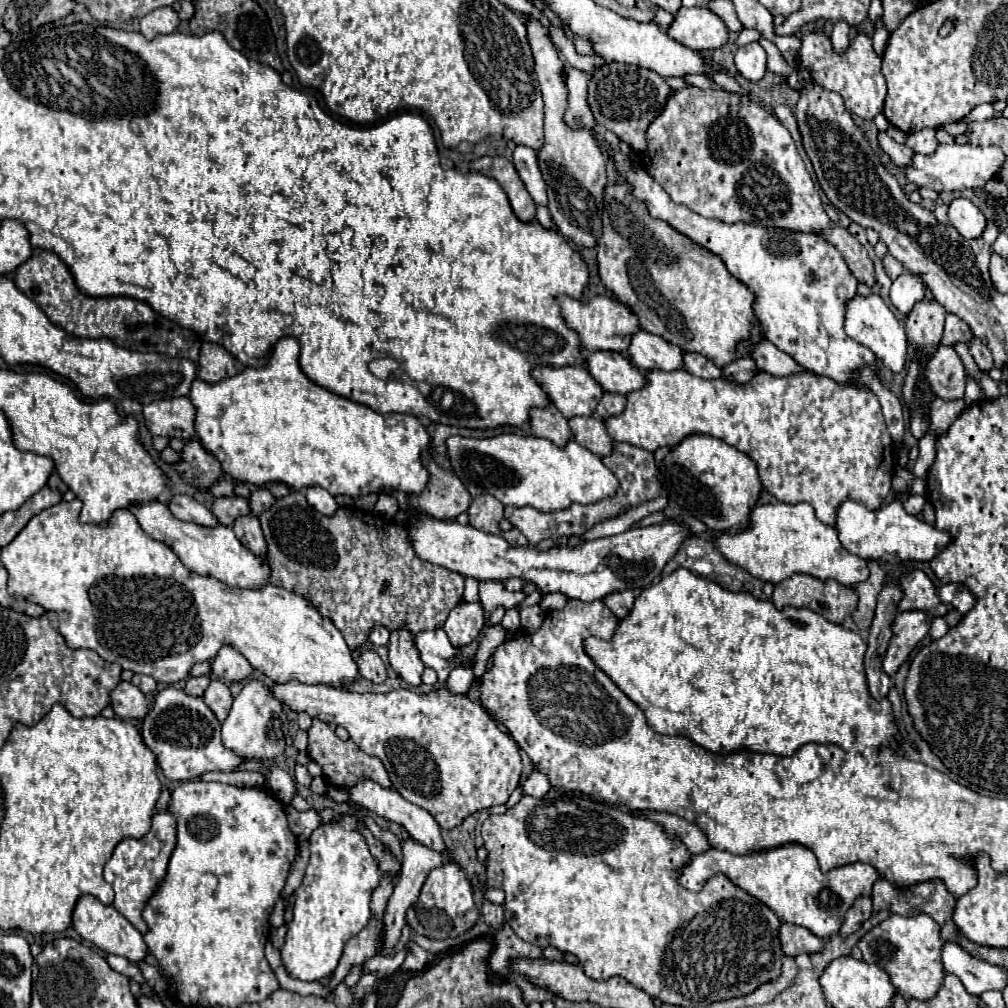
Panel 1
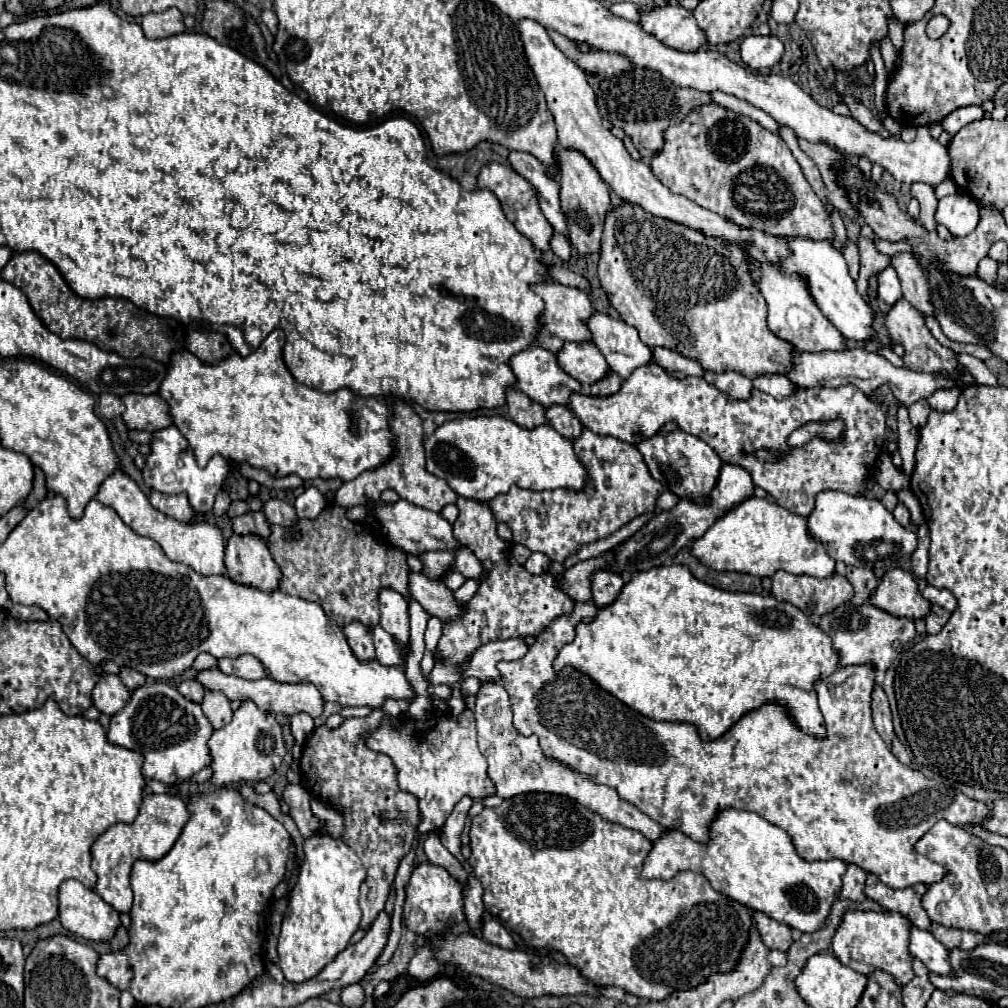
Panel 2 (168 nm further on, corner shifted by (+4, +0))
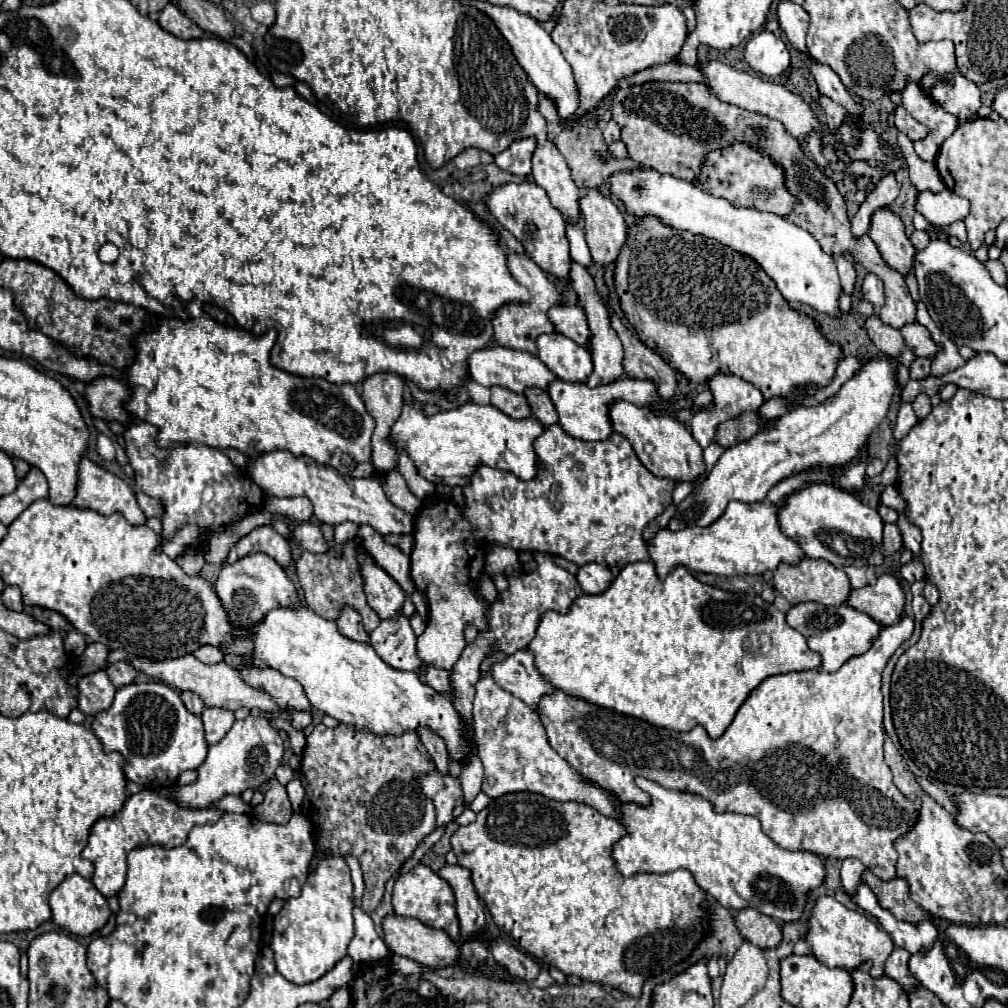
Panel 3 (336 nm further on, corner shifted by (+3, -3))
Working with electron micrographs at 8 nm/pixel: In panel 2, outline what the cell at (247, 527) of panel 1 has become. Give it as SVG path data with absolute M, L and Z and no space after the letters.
M233 535L225 547L227 577L235 583L275 591L279 587L279 565L271 559L267 543L257 535Z

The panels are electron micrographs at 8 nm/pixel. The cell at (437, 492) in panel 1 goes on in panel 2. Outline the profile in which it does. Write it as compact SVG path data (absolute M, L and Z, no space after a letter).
M393 397L395 405L391 409L391 433L395 435L395 459L389 459L383 463L383 467L375 467L375 471L363 471L363 475L355 477L353 481L347 481L337 493L335 493L335 503L341 507L355 507L355 505L365 505L367 499L379 499L381 491L385 489L395 489L403 499L409 503L435 511L439 513L445 505L455 503L457 495L451 491L451 487L425 471L425 451L423 451L423 421L421 417L413 411L413 407L403 401Z

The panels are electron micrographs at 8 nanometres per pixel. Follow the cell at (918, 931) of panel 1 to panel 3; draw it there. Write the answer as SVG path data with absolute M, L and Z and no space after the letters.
M830 896L818 898L810 918L810 930L804 936L804 940L814 950L814 956L828 968L838 966L838 968L846 968L848 972L854 972L864 962L872 960L872 978L884 976L884 964L894 950L892 936L884 928L880 928L868 916L846 908L844 904L840 904Z

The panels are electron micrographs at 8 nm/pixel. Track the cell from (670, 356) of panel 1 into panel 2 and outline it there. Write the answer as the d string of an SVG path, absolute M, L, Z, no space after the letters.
M595 311L595 315L587 319L587 329L609 367L623 379L627 379L637 367L651 363L651 349L639 339L635 327L621 319L611 319L609 315Z

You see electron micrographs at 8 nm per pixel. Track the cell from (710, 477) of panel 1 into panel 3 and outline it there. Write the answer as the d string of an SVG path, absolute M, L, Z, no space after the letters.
M616 402L612 404L610 418L614 430L630 440L636 456L654 476L670 478L674 482L696 482L706 474L702 446L692 438L684 424L674 420L674 416L656 416L648 408L638 408L630 402Z

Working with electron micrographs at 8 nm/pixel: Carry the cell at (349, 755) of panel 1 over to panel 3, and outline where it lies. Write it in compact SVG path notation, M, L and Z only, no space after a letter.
M318 724L308 736L300 766L300 780L306 790L302 814L310 820L314 828L316 848L340 856L352 854L360 860L366 884L362 896L362 910L366 914L372 914L376 910L376 906L382 902L386 882L412 856L420 840L436 826L432 802L424 798L420 786L416 786L416 774L426 774L428 770L432 770L432 766L434 762L428 750L422 746L418 734L412 730L394 736L372 734L370 730L354 730L346 724L338 724L336 728L326 728L324 724Z

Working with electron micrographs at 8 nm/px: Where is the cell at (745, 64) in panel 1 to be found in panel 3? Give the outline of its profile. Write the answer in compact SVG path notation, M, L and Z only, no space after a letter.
M756 32L746 48L744 58L750 68L764 76L778 76L790 66L790 54L786 44L772 32Z

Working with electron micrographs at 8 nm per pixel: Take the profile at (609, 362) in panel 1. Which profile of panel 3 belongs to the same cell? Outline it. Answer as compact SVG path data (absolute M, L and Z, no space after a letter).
M542 334L538 340L538 358L566 382L586 382L592 374L592 356L562 334Z

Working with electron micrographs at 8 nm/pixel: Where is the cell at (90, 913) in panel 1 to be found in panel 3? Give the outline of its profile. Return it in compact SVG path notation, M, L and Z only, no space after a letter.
M72 874L68 876L52 894L50 894L50 908L52 908L52 920L78 936L90 936L96 934L98 930L102 930L110 918L110 906L106 902L106 898L94 888L94 884L86 878L82 878L80 874Z

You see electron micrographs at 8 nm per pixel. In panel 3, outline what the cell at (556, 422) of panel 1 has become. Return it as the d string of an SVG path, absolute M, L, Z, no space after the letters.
M492 386L490 392L492 392L492 396L490 396L492 406L496 406L504 414L508 414L510 418L522 420L522 418L532 416L528 400L522 394L516 394L516 392L512 392L508 388L502 388L502 386Z

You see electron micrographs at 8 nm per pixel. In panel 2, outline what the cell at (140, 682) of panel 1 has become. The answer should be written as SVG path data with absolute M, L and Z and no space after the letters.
M121 667L119 677L121 677L121 681L125 683L125 687L127 687L129 691L145 685L145 675L139 673L139 671L135 671L135 669L131 669L131 667Z

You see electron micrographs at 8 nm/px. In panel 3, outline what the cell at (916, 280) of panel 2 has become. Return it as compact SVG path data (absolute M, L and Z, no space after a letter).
M886 208L876 210L872 214L868 236L878 246L884 262L892 270L900 272L902 276L908 276L910 272L914 272L916 250L910 244L908 236L904 234L904 224L896 214L892 214Z

